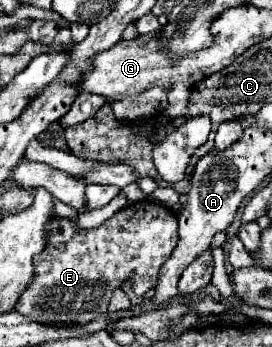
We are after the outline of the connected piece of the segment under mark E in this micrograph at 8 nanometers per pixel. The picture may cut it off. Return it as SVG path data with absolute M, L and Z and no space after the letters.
M136 202L106 220L102 226L79 232L77 218L54 217L48 224L48 243L46 248L34 258L34 280L32 284L22 292L18 298L16 310L24 316L28 316L32 322L42 322L42 324L54 324L54 326L64 326L64 324L88 324L94 320L98 314L104 314L108 310L110 296L114 288L122 286L126 280L132 284L134 294L146 294L150 288L156 286L158 282L158 272L160 266L170 258L170 252L174 250L178 243L178 220L176 214L156 202Z

